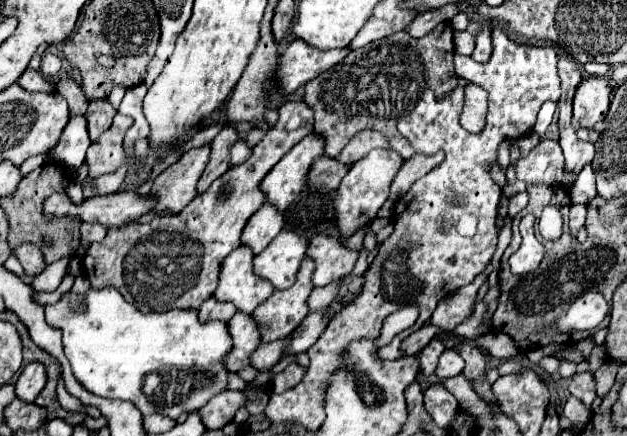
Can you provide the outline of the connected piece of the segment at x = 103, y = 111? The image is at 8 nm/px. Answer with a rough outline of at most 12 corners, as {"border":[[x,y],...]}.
{"border":[[91,100],[87,130],[95,142],[109,130],[117,110],[109,100]]}

